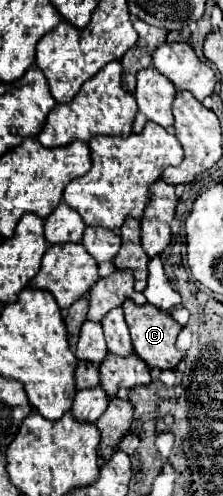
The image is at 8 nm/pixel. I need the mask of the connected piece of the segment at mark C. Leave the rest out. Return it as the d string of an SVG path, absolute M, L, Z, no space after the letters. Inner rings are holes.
M127 299L127 303L123 303L123 313L125 313L125 321L127 321L129 331L131 331L135 355L141 357L151 369L159 369L159 371L177 369L177 365L183 361L183 353L175 347L181 325L171 315L163 313L161 309L149 305L149 303L139 307L131 299Z

